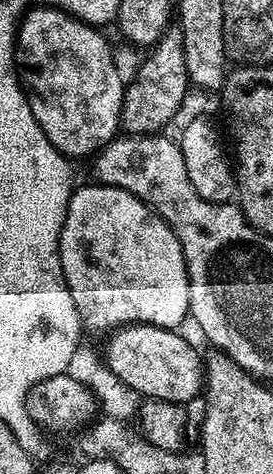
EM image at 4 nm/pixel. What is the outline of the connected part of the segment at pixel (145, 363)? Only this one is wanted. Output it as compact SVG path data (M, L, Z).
M128 324L116 328L106 337L106 364L121 382L131 386L141 397L186 405L187 400L193 399L198 392L200 395L204 387L205 364L201 356L199 360L198 350L179 334L152 324Z

